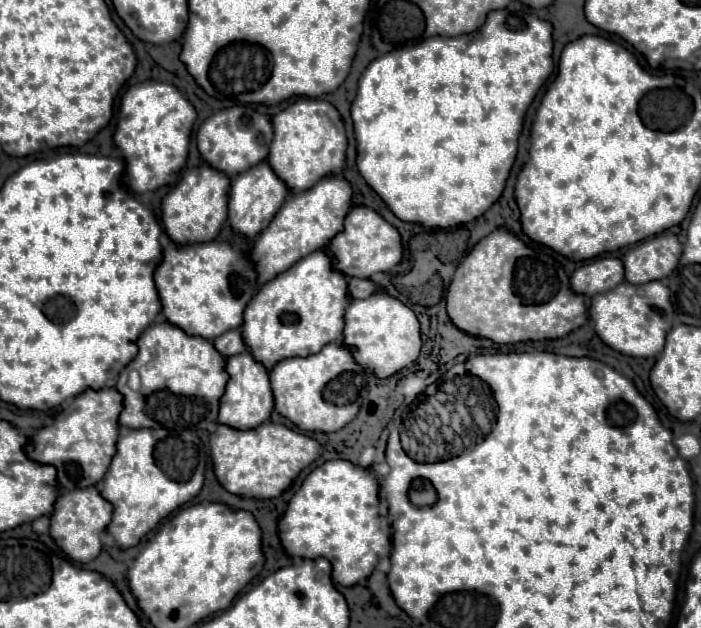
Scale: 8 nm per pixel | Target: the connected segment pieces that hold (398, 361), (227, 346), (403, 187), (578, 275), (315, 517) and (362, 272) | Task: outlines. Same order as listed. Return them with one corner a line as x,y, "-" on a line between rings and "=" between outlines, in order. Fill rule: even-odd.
372,294
364,300
352,300
346,308
346,326
342,342
354,346
354,358
374,370
380,378
388,378
394,372
410,366
422,348
420,338
420,322
416,314
398,298
388,294
=
228,330
228,332
224,332
222,336
214,338
214,346
216,346
216,350
218,350
222,356
226,356
226,358
244,352
244,348
246,348
240,330
=
502,8
502,10
494,10
486,16
486,22
482,28
478,28
472,34
462,34
462,36
432,36
428,40
422,40
418,43
409,43
400,48
396,48
394,52
388,52
382,58
376,58
366,72
360,78
358,84
358,94
352,102
352,120
354,120
354,132
356,132
356,142
358,142
358,170
364,176
364,180
380,194
380,198
388,204
388,208
404,222
418,222
422,226
430,226
430,228
450,228
450,226
458,226
458,224
466,224
476,220
480,214
484,214
494,200
500,198
504,186
506,186
506,178
510,176
512,164
516,160
516,150
518,150
518,136
524,124
524,114
528,110
528,106
532,104
536,92
540,90
540,86
546,82
546,78
552,74
554,70
554,62
552,62
552,24
548,20
542,20
530,12
526,12
526,8
=
594,258
582,264
570,278
572,290
594,296
598,292
608,292
624,280
624,264
620,258
=
328,460
306,476
278,522
278,534
290,556
328,558
334,568
332,578
340,586
366,580
378,560
392,550
390,524
380,514
378,478
348,460
=
354,206
344,220
344,230
330,242
330,252
334,256
334,268
346,276
370,278
376,272
388,272
402,260
402,238
396,226
386,222
376,210
366,206

